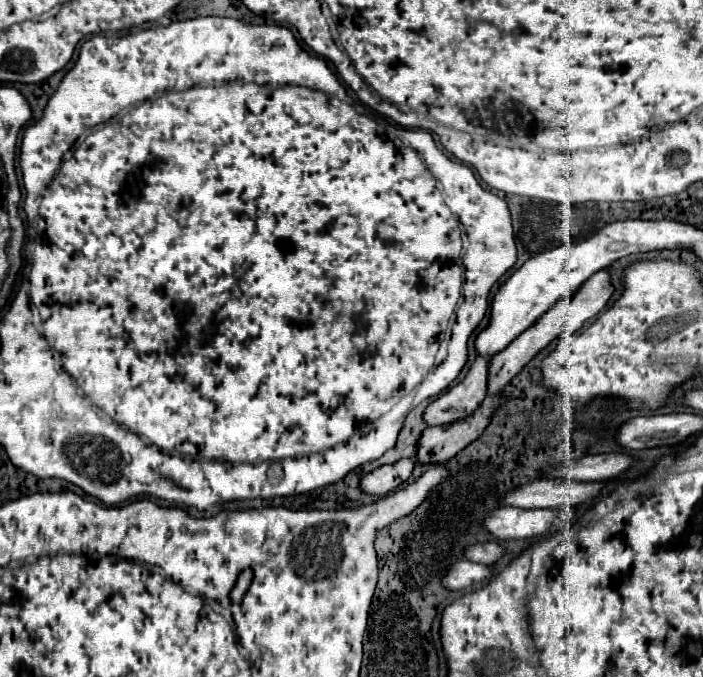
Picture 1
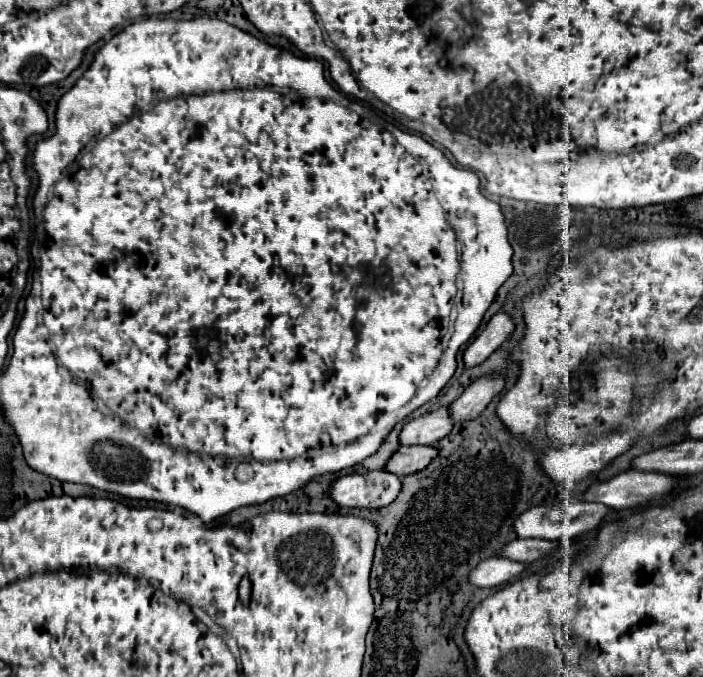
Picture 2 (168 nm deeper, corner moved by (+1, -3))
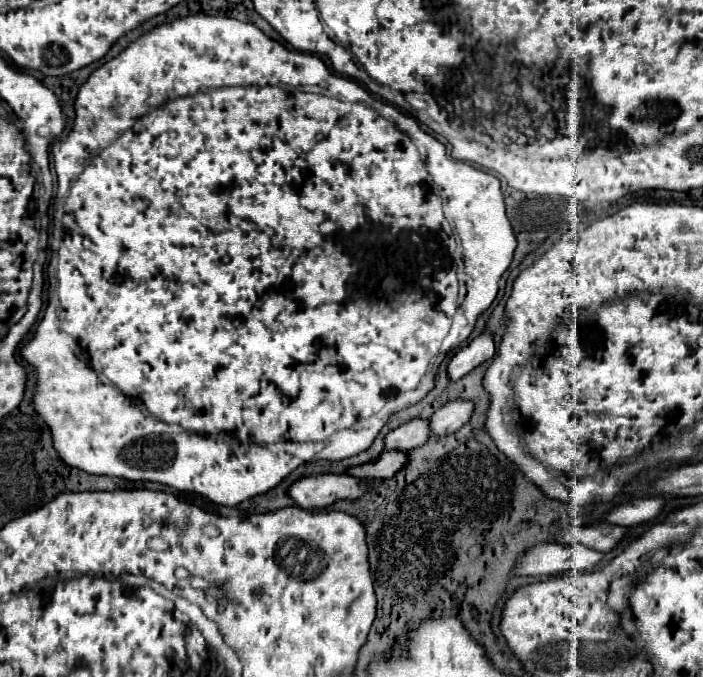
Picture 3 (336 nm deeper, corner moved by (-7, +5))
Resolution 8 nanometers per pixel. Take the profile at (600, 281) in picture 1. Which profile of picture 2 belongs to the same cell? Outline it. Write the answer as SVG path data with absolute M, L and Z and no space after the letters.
M500 375L482 377L480 381L474 381L454 403L448 405L452 421L454 423L472 421L476 415L480 415L486 409L492 397L502 391L502 387L504 387L504 379Z

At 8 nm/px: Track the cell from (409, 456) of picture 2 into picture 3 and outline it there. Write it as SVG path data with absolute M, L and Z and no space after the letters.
M392 449L392 451L384 451L374 461L368 461L358 467L350 467L348 473L360 479L390 479L394 477L394 473L404 469L404 465L408 465L408 453L400 449Z

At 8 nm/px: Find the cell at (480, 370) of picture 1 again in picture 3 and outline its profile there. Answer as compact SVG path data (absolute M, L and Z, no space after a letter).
M410 419L398 429L390 431L388 437L384 439L386 449L402 449L402 451L412 451L416 447L426 445L430 439L430 419Z

